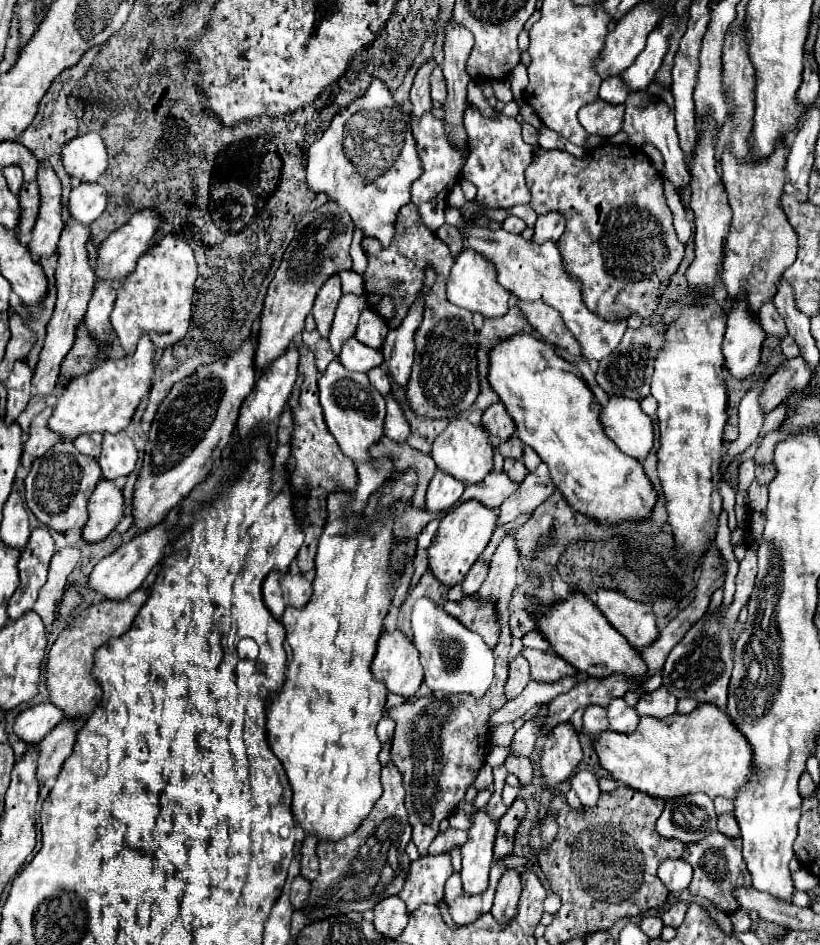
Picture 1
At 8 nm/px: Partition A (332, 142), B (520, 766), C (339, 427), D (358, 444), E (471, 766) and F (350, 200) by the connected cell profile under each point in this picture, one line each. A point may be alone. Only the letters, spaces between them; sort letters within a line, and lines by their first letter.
A F
B
C D
E

